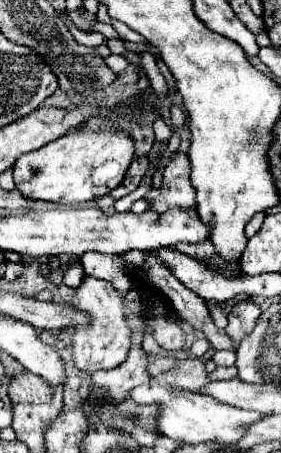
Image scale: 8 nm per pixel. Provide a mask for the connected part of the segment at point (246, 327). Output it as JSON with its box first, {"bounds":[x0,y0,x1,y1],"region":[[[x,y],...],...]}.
{"bounds":[226,299,260,343],"region":[[[250,299],[240,301],[232,313],[228,315],[228,327],[226,327],[226,335],[234,341],[240,343],[256,325],[260,317],[260,307],[256,307],[256,303],[252,303]]]}

